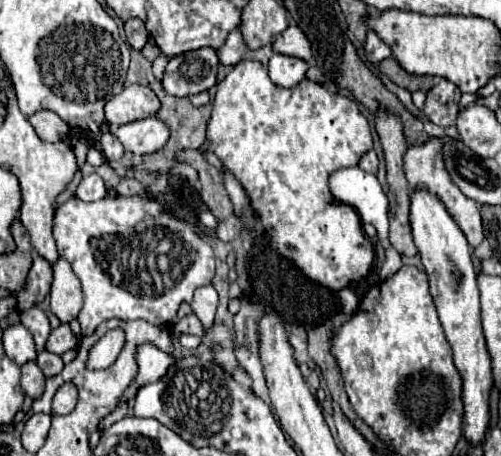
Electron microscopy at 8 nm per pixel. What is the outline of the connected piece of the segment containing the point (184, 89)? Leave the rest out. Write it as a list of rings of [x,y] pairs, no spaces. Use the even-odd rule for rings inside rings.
[[[199,48],[173,56],[163,74],[163,90],[171,96],[193,96],[209,90],[217,80],[219,58],[213,48]]]

